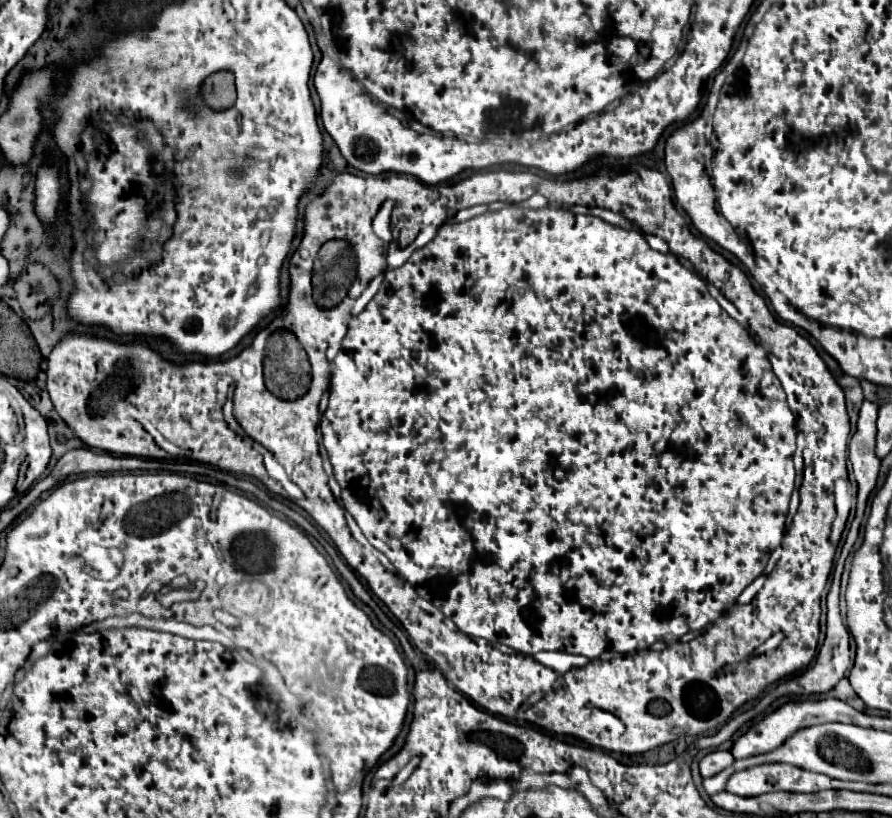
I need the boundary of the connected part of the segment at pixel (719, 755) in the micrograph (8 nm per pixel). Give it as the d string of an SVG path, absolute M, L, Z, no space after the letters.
M711 751L711 753L707 753L707 755L701 759L699 771L701 771L703 777L711 777L711 775L723 771L725 767L729 767L733 761L735 761L735 759L733 759L733 755L731 755L729 751Z

